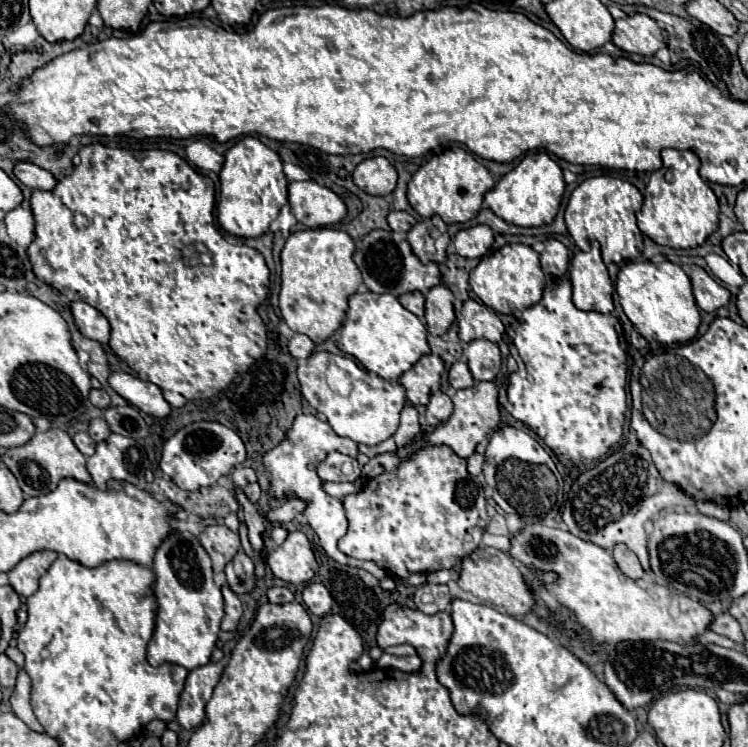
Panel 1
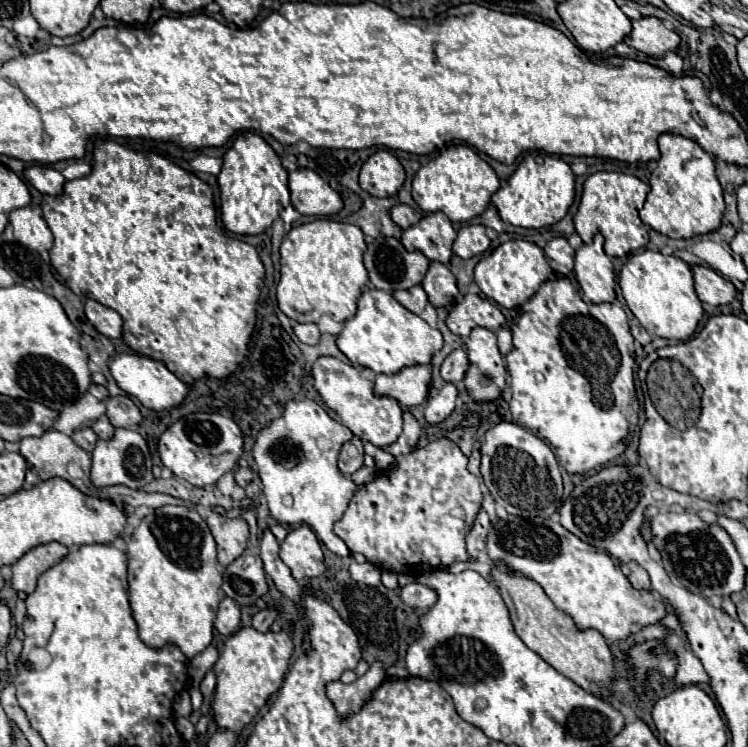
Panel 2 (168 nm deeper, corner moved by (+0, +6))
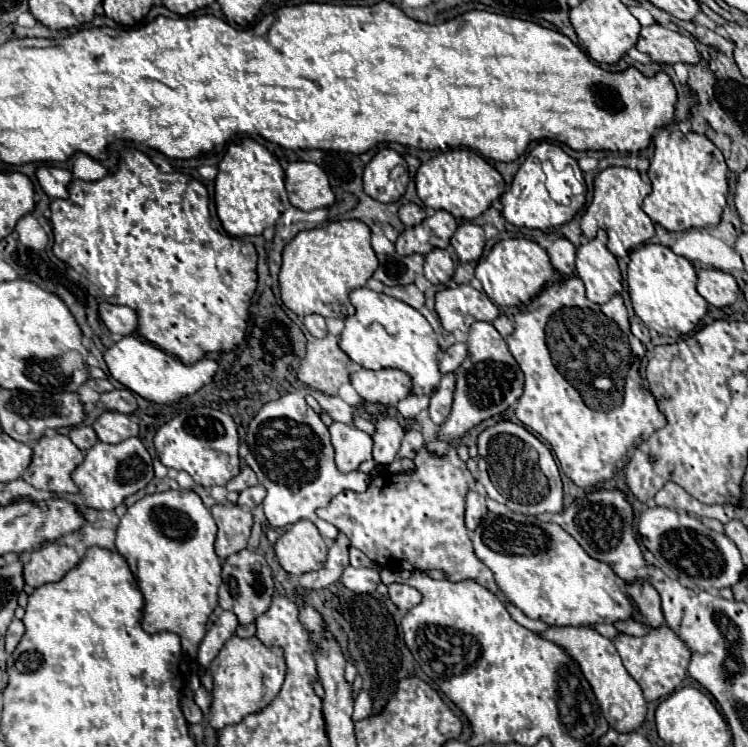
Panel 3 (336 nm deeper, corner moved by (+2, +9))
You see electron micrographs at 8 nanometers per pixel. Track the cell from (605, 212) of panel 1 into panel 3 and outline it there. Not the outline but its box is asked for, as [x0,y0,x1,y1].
[580,168,655,258]

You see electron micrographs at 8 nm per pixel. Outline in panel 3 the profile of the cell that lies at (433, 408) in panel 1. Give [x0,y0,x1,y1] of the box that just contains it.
[429,374,455,424]

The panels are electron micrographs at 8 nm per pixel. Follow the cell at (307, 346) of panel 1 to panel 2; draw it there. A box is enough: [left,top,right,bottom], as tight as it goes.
[293,321,319,345]

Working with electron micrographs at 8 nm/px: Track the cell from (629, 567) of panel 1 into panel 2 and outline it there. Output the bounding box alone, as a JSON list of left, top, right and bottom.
[621,561,651,591]

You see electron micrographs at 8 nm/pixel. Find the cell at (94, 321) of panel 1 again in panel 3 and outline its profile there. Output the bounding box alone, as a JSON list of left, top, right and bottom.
[99,302,137,336]

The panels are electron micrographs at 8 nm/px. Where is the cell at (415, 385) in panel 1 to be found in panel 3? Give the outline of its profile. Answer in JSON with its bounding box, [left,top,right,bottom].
[351,368,413,406]

